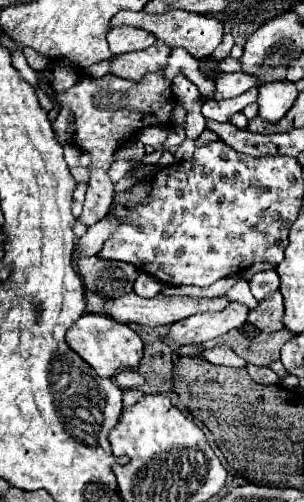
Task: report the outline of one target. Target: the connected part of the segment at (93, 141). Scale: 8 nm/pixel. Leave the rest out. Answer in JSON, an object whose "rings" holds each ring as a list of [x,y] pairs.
{"rings":[[[112,73],[96,79],[90,75],[80,75],[78,81],[62,91],[54,93],[56,103],[70,105],[72,113],[76,115],[76,135],[74,143],[90,153],[92,157],[92,177],[88,181],[88,193],[84,201],[84,211],[80,215],[80,221],[86,225],[94,225],[98,219],[102,219],[110,203],[114,199],[114,185],[108,179],[108,167],[112,161],[114,151],[124,143],[128,137],[136,135],[142,127],[148,125],[170,125],[170,113],[174,109],[174,95],[170,89],[170,81],[162,77],[162,73],[150,73],[142,81],[128,81],[122,77],[116,77]]]}

